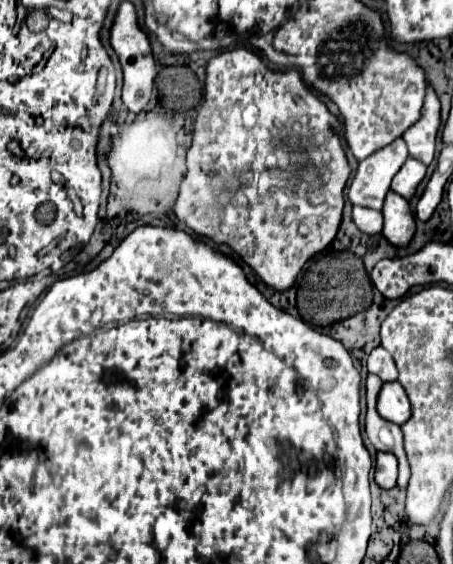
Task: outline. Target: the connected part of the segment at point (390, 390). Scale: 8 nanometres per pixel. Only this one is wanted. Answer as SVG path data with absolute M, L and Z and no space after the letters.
M385 383L381 389L381 397L377 401L377 411L387 421L403 425L411 417L411 403L401 383Z

